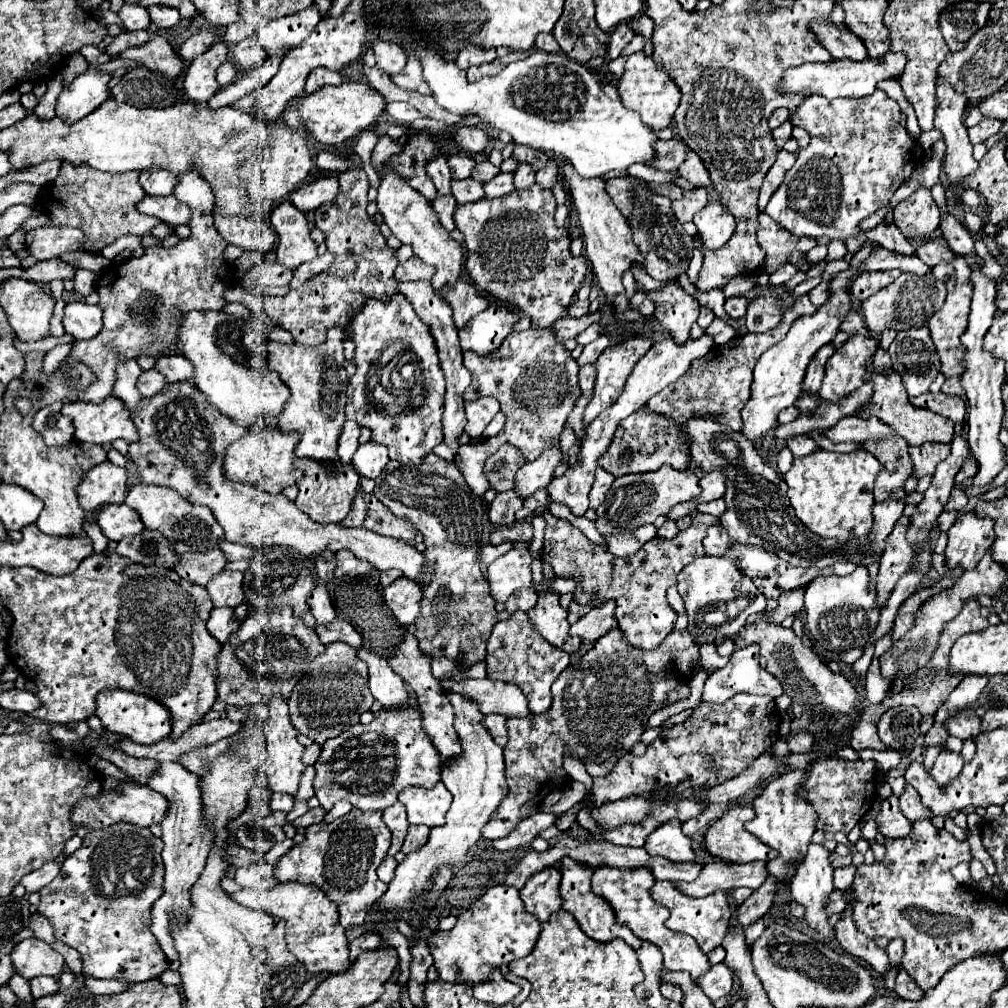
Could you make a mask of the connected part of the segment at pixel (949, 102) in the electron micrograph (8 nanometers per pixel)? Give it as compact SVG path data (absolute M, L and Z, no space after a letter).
M949 82L937 86L937 114L935 128L943 134L947 144L945 152L945 172L951 182L961 180L963 176L977 170L977 160L971 154L971 142L963 116L967 112L967 96L957 94Z

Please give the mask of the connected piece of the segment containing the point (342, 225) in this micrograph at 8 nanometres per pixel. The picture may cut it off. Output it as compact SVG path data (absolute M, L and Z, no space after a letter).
M349 170L339 176L341 198L327 202L315 210L315 224L325 234L327 252L335 256L329 270L309 278L301 288L289 290L285 296L263 296L267 314L277 320L291 336L307 346L325 342L325 334L333 326L343 326L345 340L351 340L349 322L365 306L369 298L389 302L397 294L393 270L399 266L397 250L387 246L379 226L367 214L369 180L365 170Z

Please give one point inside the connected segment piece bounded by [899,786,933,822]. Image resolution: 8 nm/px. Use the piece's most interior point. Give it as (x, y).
(911, 804)

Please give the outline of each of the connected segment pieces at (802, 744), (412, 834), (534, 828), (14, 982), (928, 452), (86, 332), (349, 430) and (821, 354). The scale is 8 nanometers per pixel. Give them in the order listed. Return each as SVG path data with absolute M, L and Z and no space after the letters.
M797 734L789 740L789 750L793 753L804 753L808 751L814 744L814 738L809 734Z
M409 826L409 832L407 832L407 838L405 838L405 844L403 844L403 852L409 854L409 852L415 852L417 848L421 848L429 838L429 828L427 826Z
M537 812L529 818L525 818L521 822L521 826L511 832L509 836L501 838L501 840L493 840L493 848L495 850L517 850L521 846L529 846L539 832L547 830L549 826L555 826L559 822L559 816L549 814L549 812Z
M13 974L13 978L9 980L9 986L11 986L11 990L15 992L15 996L25 1004L25 1006L29 1006L31 1004L31 990L29 990L29 982L25 982L25 978L21 976L21 974Z
M927 442L923 446L909 446L909 454L913 458L915 464L915 478L921 476L933 476L935 468L941 460L945 460L951 452L949 444L935 444L935 442Z
M69 302L65 306L63 326L69 336L75 340L89 340L101 330L101 308L89 306L85 302Z
M347 420L343 424L341 436L339 436L339 458L343 462L351 462L357 446L359 446L359 426L357 426L357 422Z
M823 346L821 350L817 350L817 354L813 356L813 360L809 362L807 366L807 372L805 372L805 378L803 378L803 392L805 394L817 394L819 386L821 386L821 378L823 378L823 370L825 370L825 362L829 360L829 356L835 352L833 346Z

